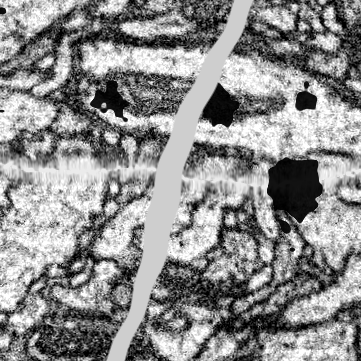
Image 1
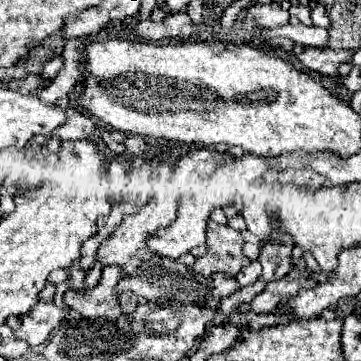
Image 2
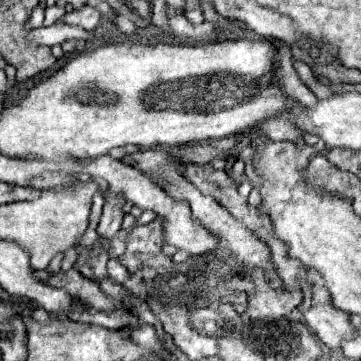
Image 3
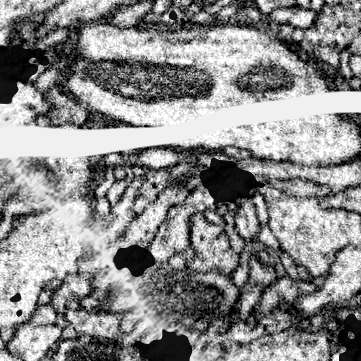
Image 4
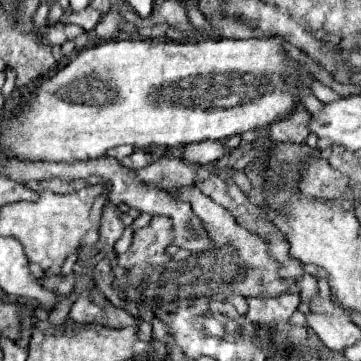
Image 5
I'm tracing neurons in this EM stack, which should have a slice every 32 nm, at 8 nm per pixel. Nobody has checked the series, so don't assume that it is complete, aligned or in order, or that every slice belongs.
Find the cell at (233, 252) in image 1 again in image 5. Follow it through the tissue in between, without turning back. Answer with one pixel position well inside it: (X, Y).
(148, 245)

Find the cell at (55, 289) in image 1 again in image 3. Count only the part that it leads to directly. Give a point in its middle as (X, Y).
(265, 303)

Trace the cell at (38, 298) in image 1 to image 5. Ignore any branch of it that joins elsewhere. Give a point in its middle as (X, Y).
(337, 332)

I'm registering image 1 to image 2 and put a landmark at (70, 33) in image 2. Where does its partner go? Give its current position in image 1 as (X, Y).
(59, 31)

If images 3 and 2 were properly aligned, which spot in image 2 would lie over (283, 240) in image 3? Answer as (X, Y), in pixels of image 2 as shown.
(83, 241)

